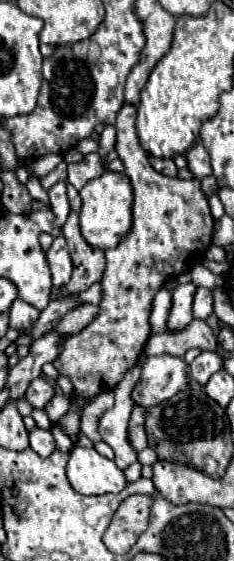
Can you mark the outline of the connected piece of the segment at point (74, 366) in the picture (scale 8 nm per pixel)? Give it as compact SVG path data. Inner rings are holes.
M129 102L117 114L117 144L115 150L125 166L125 174L133 186L133 224L115 248L105 250L107 268L103 272L103 302L99 304L99 316L83 328L77 336L71 336L55 360L55 368L69 376L77 392L71 410L59 422L73 438L79 432L81 408L99 392L113 390L123 374L135 364L149 338L149 314L155 294L163 282L179 276L185 268L193 268L203 262L205 250L213 244L213 216L199 180L169 178L155 172L149 164L147 152L139 144L137 136L137 108Z

